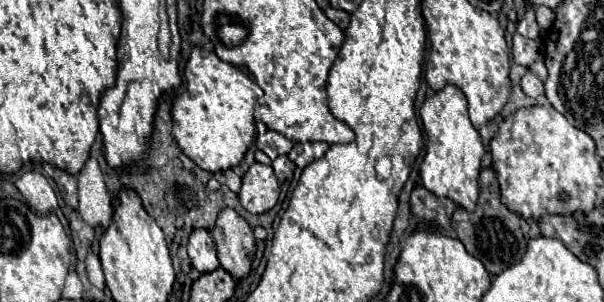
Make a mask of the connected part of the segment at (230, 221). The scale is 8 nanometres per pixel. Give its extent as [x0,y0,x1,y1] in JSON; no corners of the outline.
[210,209,256,279]

